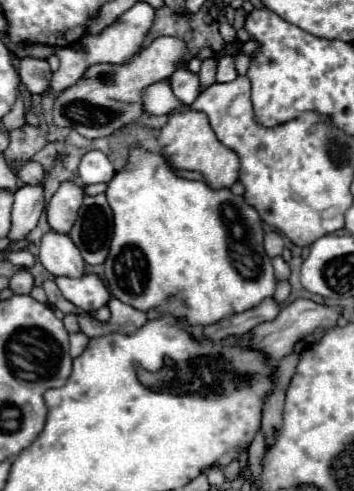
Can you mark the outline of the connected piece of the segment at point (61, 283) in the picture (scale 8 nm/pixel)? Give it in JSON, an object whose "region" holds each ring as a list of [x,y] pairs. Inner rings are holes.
{"region":[[[84,273],[78,279],[56,277],[56,285],[70,303],[74,303],[76,307],[82,307],[88,313],[108,305],[108,301],[112,299],[102,279],[94,273]]]}

